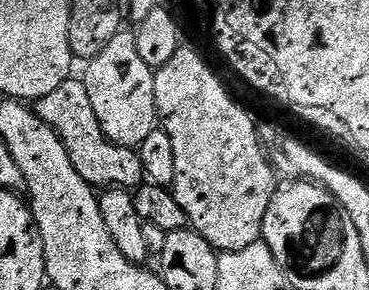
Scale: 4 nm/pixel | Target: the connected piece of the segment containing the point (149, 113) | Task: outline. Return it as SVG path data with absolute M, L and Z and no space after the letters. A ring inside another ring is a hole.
M122 30L103 46L103 50L88 61L89 69L83 73L87 98L91 98L91 110L112 144L120 148L140 149L142 142L158 127L159 117L153 93L154 69L143 62L143 54L137 49L137 38L132 31Z

